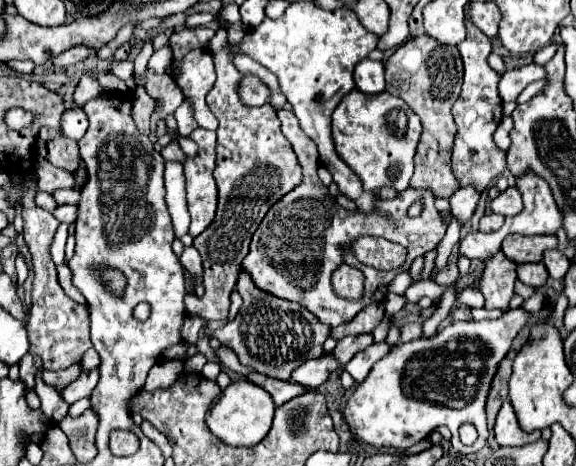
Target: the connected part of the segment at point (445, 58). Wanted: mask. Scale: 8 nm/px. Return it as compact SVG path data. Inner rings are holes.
M427 34L409 38L385 62L385 82L385 90L403 98L423 124L423 134L415 154L415 174L411 178L411 186L431 188L435 196L449 198L459 188L459 182L451 172L451 148L455 138L455 122L451 116L451 108L459 98L463 82L463 64L459 50L455 46L441 44Z

